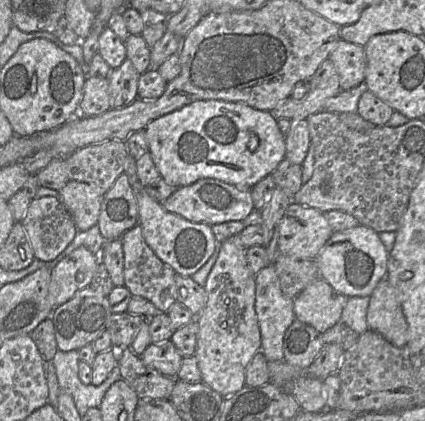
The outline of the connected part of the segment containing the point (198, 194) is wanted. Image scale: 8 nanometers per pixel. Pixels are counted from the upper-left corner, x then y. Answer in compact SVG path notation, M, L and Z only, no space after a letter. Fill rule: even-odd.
M212 178L200 179L191 185L177 188L161 204L167 211L190 222L210 226L230 221L243 221L254 209L250 189L238 188Z

